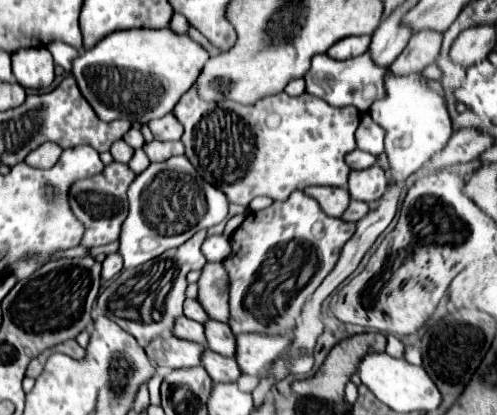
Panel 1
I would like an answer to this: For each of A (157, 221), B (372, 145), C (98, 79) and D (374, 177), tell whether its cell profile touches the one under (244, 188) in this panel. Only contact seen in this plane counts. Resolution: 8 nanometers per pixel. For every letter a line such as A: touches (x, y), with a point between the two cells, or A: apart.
A: touches (205, 179)
B: touches (356, 131)
C: touches (181, 97)
D: touches (348, 178)

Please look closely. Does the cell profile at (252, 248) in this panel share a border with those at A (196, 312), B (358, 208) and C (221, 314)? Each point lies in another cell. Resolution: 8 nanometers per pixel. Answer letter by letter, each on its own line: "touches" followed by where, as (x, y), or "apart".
A: apart
B: touches (349, 221)
C: touches (228, 291)

